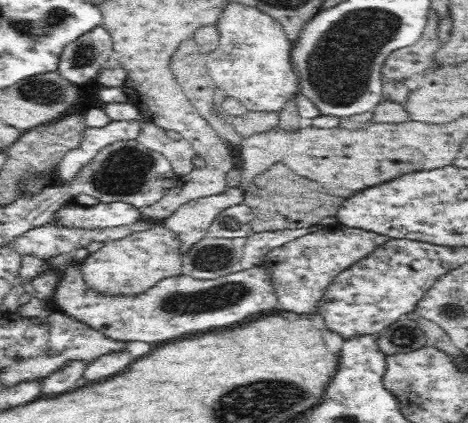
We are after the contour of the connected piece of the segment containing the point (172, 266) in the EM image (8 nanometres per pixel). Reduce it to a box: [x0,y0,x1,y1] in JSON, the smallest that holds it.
[79,219,182,295]

